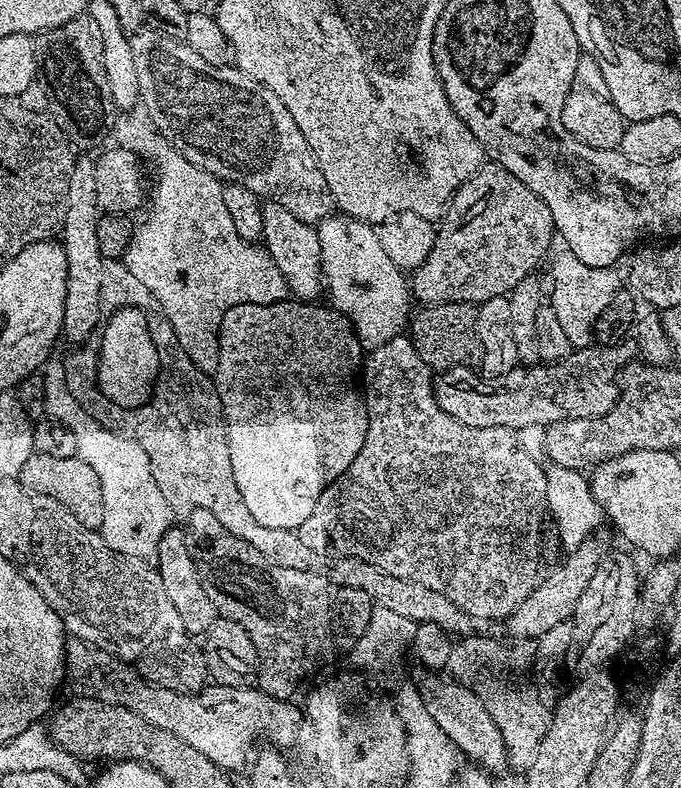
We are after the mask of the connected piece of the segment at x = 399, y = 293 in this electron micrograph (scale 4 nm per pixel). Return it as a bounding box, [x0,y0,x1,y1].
[316,219,410,349]

